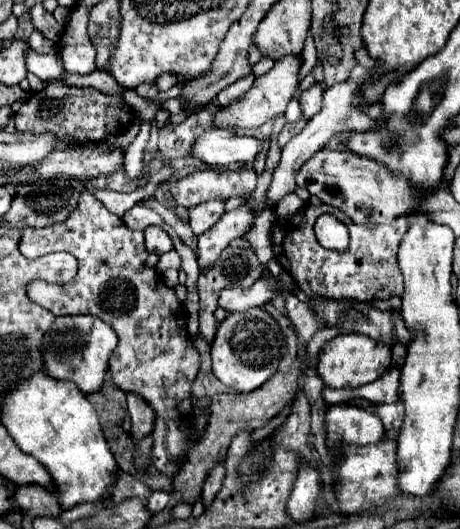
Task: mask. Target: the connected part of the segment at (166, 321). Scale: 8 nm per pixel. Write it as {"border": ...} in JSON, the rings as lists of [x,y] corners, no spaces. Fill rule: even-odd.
{"border":[[[82,192],[78,208],[68,216],[66,222],[46,226],[46,228],[26,228],[20,232],[20,250],[26,258],[44,256],[50,252],[70,252],[78,260],[78,274],[68,284],[48,284],[42,280],[30,283],[28,298],[46,310],[50,310],[54,316],[72,316],[72,314],[92,314],[96,318],[102,318],[108,322],[116,334],[118,334],[118,346],[116,352],[110,356],[110,374],[116,386],[124,392],[136,392],[140,394],[158,414],[154,424],[154,466],[166,474],[174,476],[178,466],[182,464],[180,458],[186,454],[188,444],[186,436],[180,430],[180,414],[174,412],[176,402],[190,398],[190,388],[198,376],[200,368],[200,354],[196,346],[190,340],[190,334],[184,324],[184,312],[180,306],[180,300],[176,298],[174,290],[166,286],[160,278],[160,274],[154,268],[146,266],[148,250],[144,250],[144,234],[140,230],[130,230],[124,220],[104,208],[100,200],[94,196]]]}

